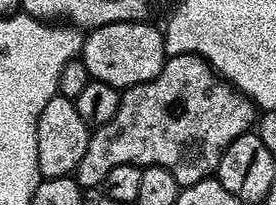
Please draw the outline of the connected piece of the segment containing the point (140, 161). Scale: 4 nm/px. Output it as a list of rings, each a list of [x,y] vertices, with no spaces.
[[[171,54],[152,81],[125,88],[121,97],[116,117],[103,127],[93,128],[88,149],[84,149],[84,157],[80,157],[76,178],[78,186],[83,189],[101,188],[104,177],[108,177],[109,171],[121,163],[141,168],[163,167],[176,177],[179,188],[192,186],[194,182],[211,178],[218,170],[224,149],[228,149],[236,137],[247,134],[256,123],[256,108],[252,100],[226,82],[198,55]]]

